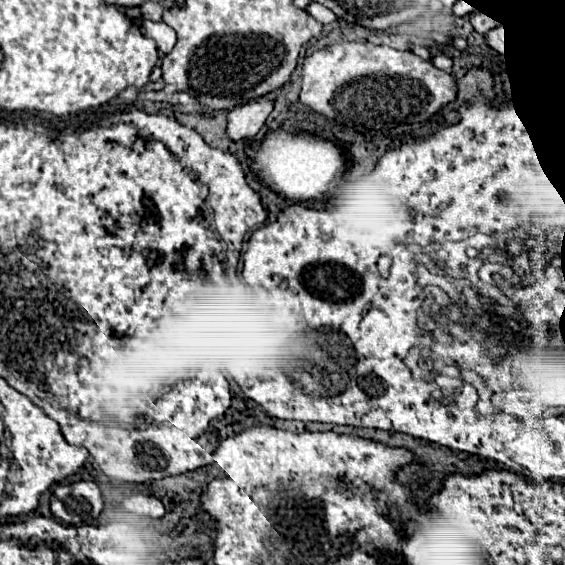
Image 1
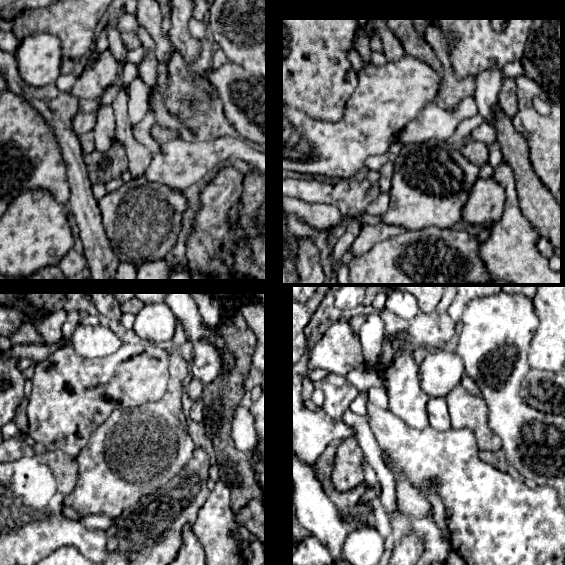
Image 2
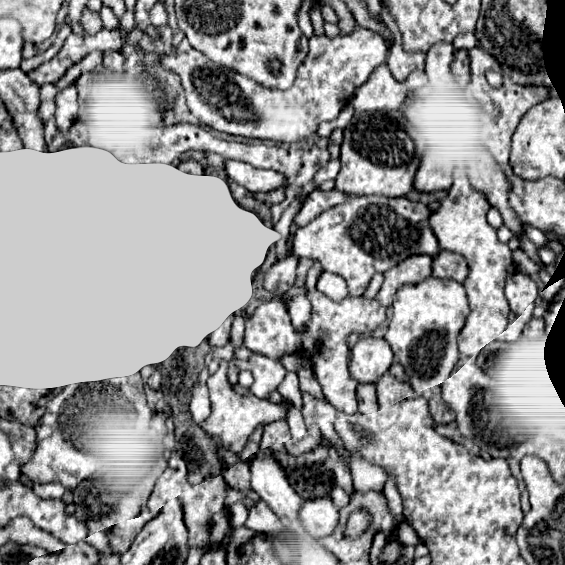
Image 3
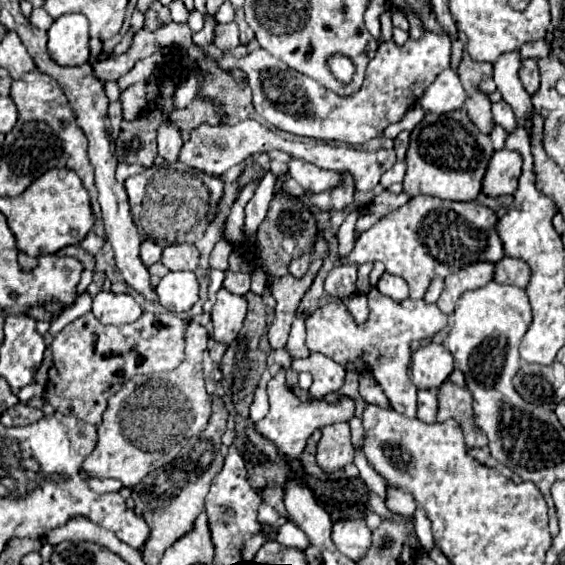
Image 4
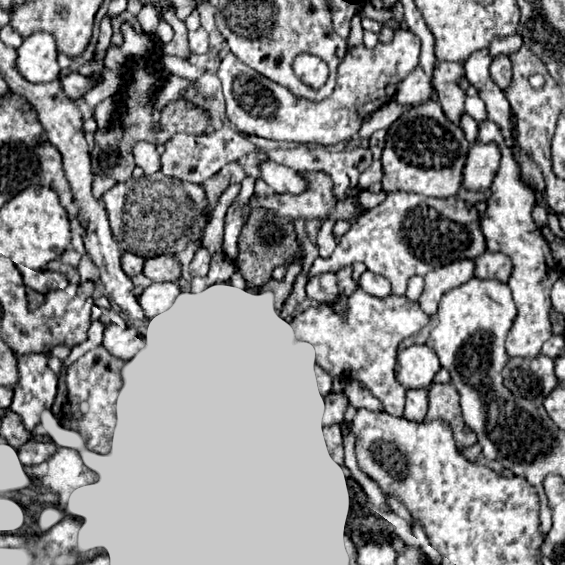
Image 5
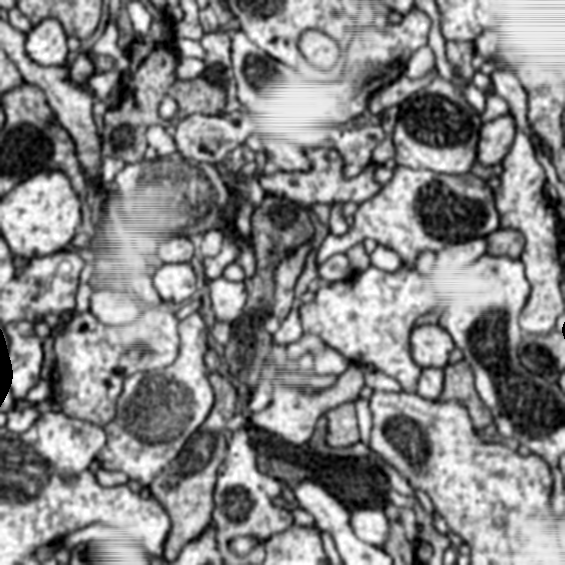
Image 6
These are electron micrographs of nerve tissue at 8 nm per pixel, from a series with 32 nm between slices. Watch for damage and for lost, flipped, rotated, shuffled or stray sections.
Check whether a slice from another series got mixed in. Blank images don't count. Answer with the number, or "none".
1

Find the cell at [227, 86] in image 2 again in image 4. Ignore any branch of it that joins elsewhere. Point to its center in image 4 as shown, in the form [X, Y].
[395, 79]

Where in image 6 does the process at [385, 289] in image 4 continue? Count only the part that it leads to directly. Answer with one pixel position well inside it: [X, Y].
[384, 258]

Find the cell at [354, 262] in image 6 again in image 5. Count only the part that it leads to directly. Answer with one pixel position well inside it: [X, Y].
[348, 285]

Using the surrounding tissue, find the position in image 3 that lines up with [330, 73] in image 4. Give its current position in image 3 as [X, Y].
[262, 71]

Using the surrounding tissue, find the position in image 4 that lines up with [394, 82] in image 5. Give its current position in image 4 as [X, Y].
[421, 83]

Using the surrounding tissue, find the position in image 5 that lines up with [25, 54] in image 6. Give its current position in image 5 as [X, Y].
[15, 70]

